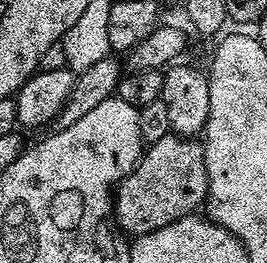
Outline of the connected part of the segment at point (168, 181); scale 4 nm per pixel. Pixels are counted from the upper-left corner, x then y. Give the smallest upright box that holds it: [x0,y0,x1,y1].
[112,135,207,238]

